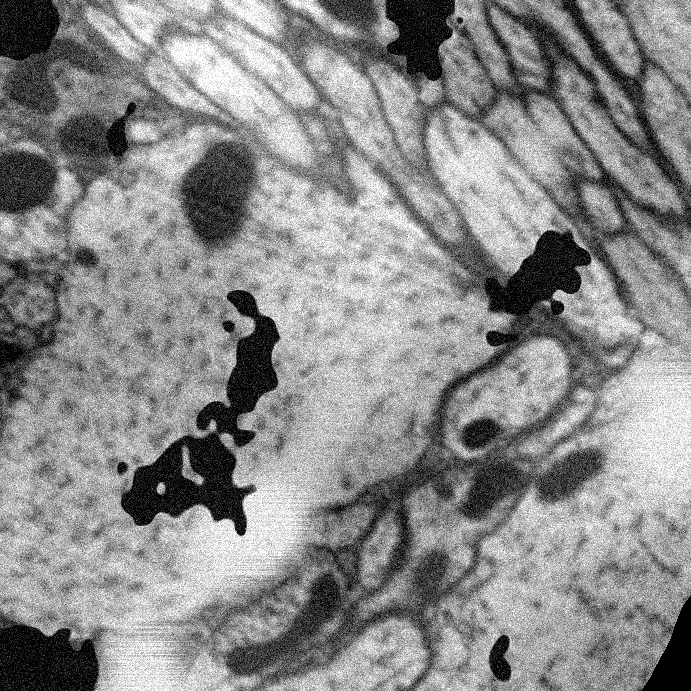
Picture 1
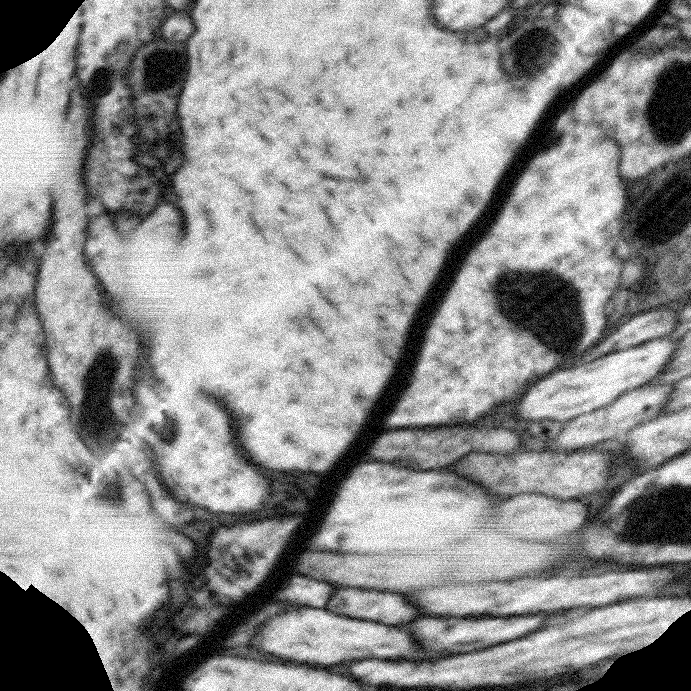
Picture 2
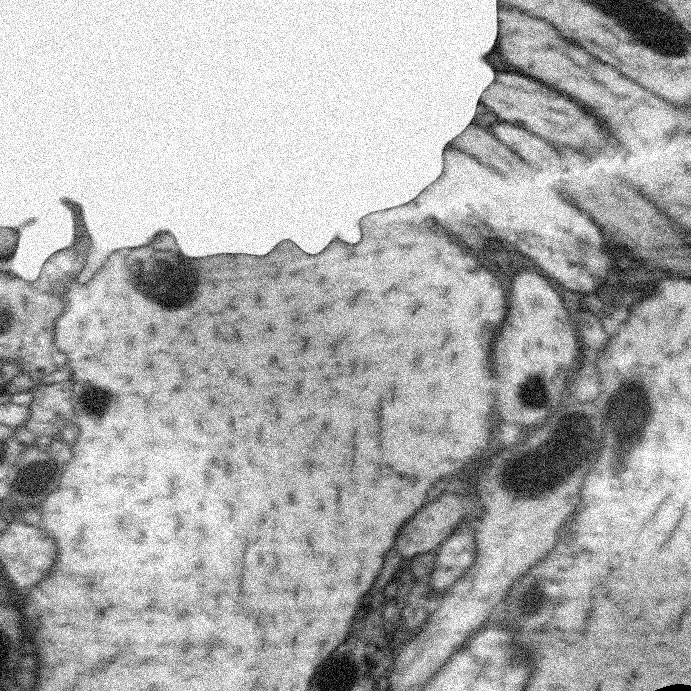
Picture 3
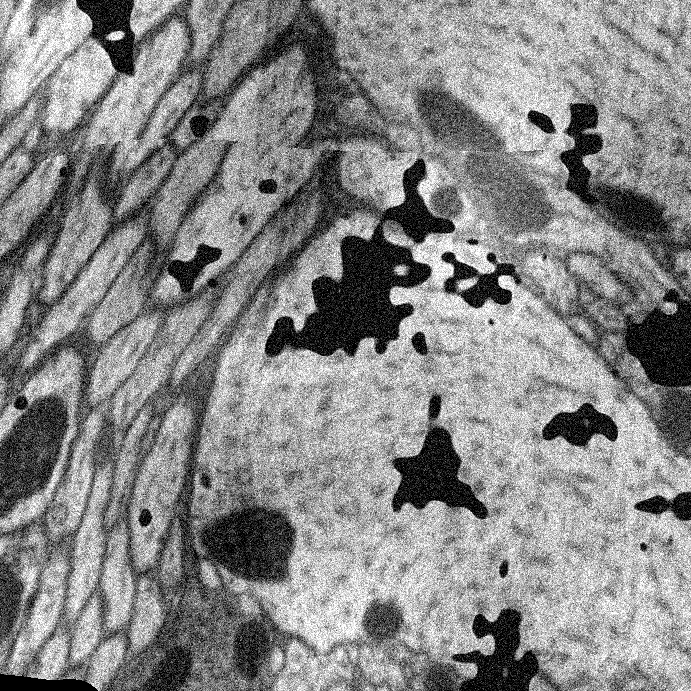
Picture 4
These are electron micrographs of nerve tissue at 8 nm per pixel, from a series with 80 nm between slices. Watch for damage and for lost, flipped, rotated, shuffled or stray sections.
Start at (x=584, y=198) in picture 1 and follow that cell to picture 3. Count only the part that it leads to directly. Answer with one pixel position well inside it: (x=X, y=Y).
(x=534, y=150)

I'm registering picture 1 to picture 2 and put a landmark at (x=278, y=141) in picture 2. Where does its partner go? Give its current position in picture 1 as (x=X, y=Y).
(x=176, y=523)

